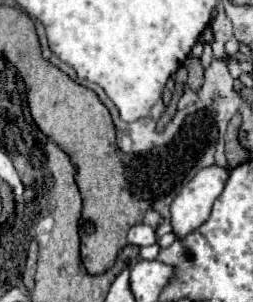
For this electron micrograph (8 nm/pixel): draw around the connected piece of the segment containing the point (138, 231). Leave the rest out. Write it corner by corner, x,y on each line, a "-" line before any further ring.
135,224
135,226
129,230
129,234
127,234
127,242
129,242
129,244
135,244
135,246
139,246
139,248
151,246
151,244
157,242
155,230
153,230
151,226
147,226
147,224

